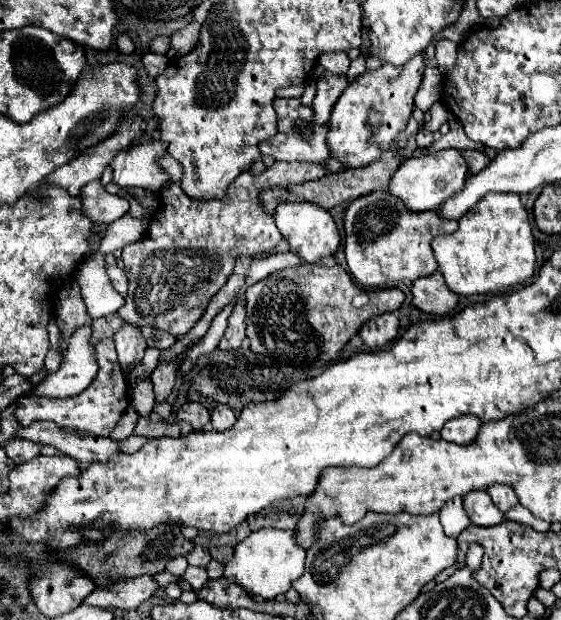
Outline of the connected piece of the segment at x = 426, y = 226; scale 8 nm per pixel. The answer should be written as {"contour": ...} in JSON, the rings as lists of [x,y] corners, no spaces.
{"contour":[[[373,191],[363,197],[357,197],[345,211],[343,217],[345,227],[345,255],[351,275],[363,285],[363,287],[395,287],[397,283],[415,281],[423,275],[431,275],[437,269],[437,261],[433,257],[431,241],[437,235],[453,233],[457,231],[455,219],[445,219],[437,211],[411,211],[401,203],[401,199],[393,197],[389,191]]]}

